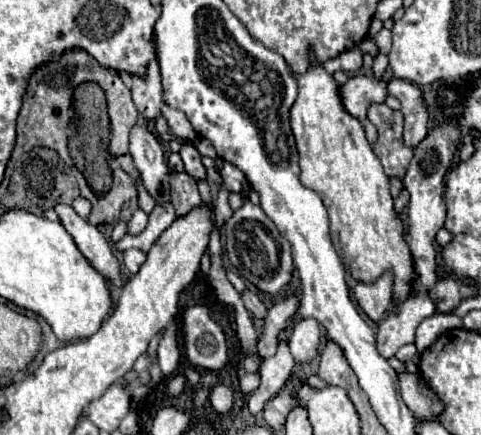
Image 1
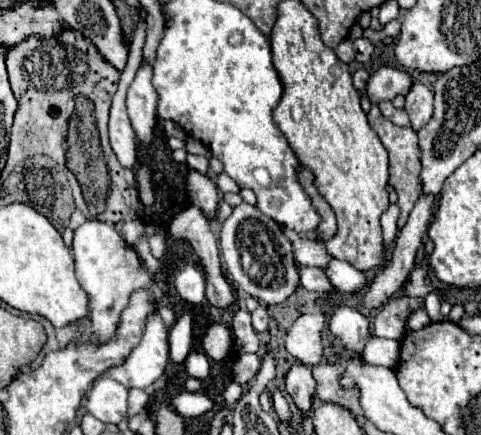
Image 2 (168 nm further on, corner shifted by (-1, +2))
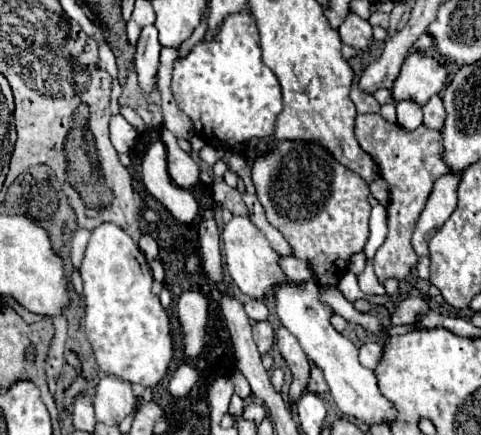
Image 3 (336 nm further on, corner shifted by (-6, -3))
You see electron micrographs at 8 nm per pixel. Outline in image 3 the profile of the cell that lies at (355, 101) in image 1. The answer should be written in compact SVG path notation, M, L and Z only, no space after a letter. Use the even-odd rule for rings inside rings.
M412 51L402 65L402 71L392 87L392 95L396 103L410 99L418 105L424 105L432 95L438 95L446 83L448 69L444 63L422 55L420 51Z

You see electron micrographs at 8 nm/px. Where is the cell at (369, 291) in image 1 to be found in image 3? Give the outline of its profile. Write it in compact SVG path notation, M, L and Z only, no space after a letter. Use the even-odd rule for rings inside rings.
M446 173L434 183L426 209L420 215L420 221L414 229L412 247L416 255L428 255L428 239L446 223L446 219L456 209L456 203L458 203L456 189L460 185L460 179L462 179L462 173L460 175Z

